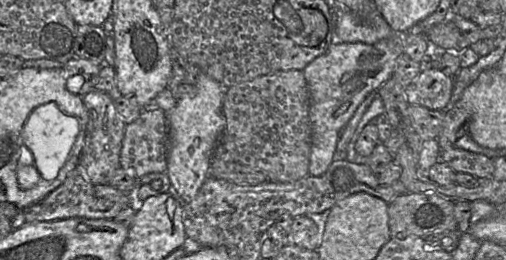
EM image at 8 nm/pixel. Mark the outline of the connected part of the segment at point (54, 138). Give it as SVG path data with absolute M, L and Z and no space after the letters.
M54 102L40 105L30 113L23 126L22 141L32 152L34 165L42 179L53 180L57 177L69 156L78 133L78 120L63 113Z

